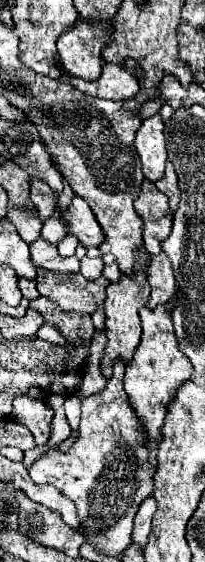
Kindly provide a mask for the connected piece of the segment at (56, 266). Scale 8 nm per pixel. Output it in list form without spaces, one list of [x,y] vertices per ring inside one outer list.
[[[38,238],[38,242],[32,244],[32,246],[36,246],[36,250],[34,250],[36,254],[32,252],[32,260],[38,266],[52,270],[52,272],[64,272],[64,274],[74,274],[74,272],[80,270],[80,260],[76,256],[62,258],[58,254],[58,248],[52,246],[50,242],[46,242],[44,238]]]

